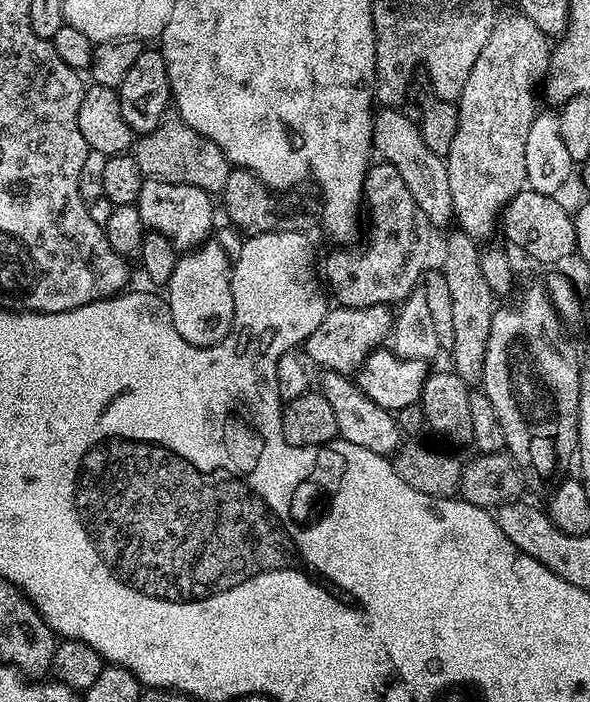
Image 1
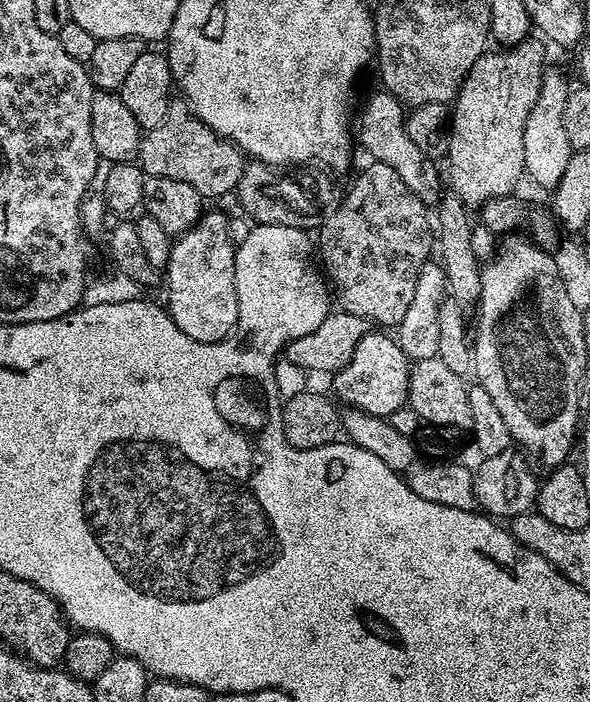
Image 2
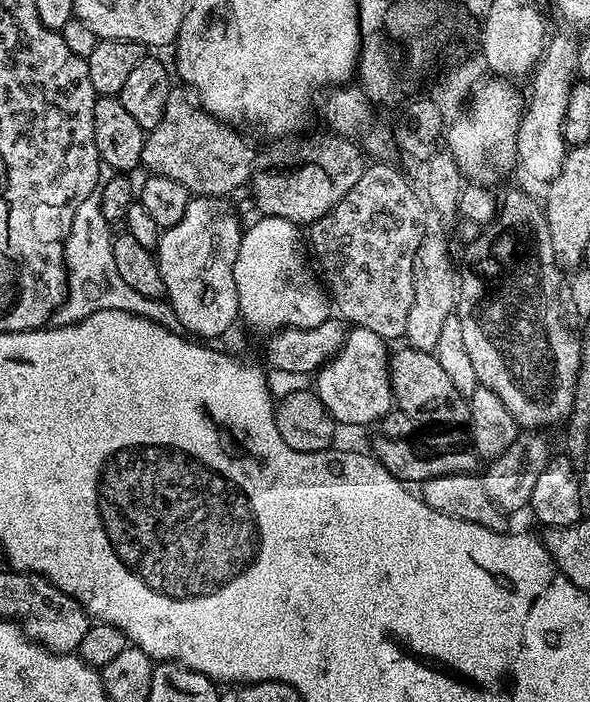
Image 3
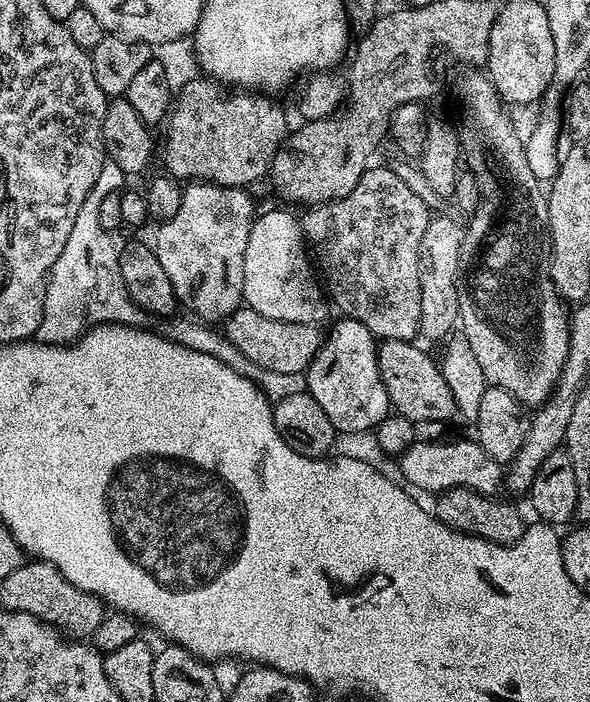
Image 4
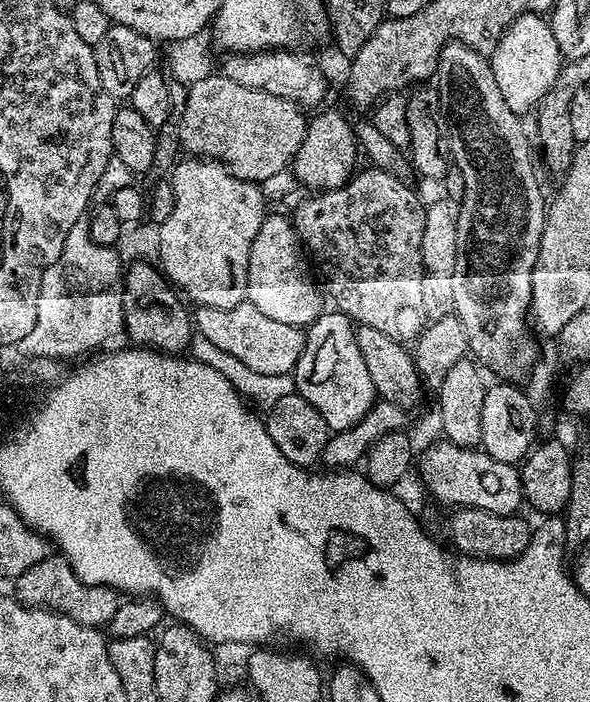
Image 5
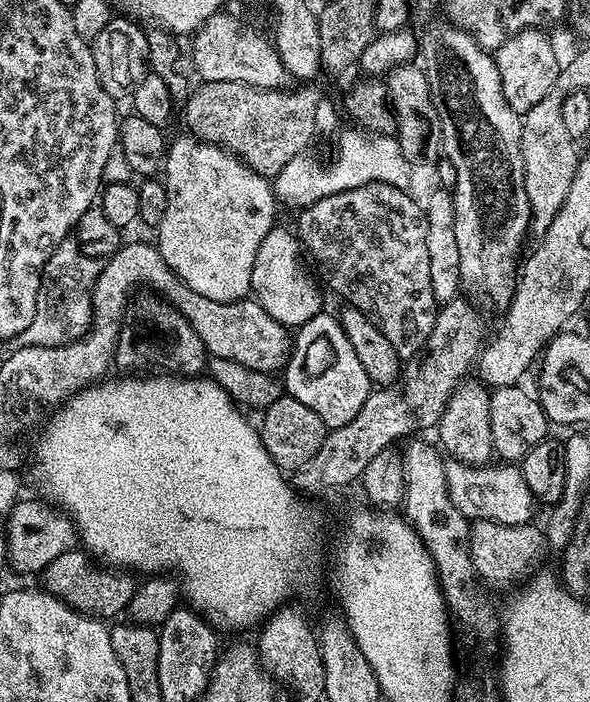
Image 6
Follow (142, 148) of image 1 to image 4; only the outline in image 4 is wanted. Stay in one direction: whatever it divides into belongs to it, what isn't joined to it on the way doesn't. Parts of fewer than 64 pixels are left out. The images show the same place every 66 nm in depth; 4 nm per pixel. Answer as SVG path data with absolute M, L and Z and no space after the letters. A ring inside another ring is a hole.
M197 78L186 85L179 88L175 93L174 103L170 109L170 115L166 121L166 129L168 128L168 137L164 140L164 164L168 167L167 175L175 178L180 182L211 182L213 184L224 184L227 188L247 189L248 184L255 180L263 180L269 175L272 160L276 156L276 152L280 149L284 141L290 135L290 127L284 121L284 112L275 104L273 97L268 94L257 94L252 90L232 90L229 91L225 85L211 78Z

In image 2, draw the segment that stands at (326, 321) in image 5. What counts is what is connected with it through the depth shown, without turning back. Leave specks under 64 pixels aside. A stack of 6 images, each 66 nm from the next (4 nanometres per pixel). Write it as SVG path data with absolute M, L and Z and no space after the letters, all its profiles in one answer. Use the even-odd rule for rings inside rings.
M368 330L365 331L362 342L354 346L350 362L346 362L346 366L335 373L336 392L345 400L348 408L357 408L371 416L386 418L408 403L409 371L410 361L393 337L384 330Z

